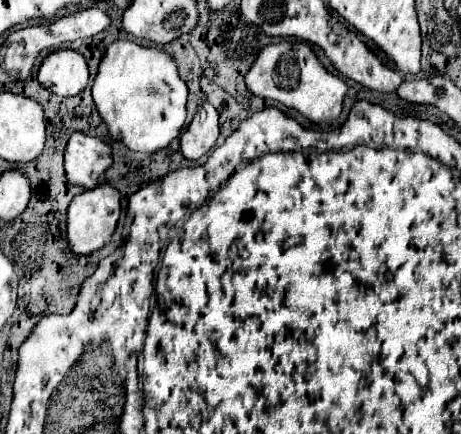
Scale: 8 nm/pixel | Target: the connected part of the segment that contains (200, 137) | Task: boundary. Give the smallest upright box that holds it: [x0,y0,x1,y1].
[181,104,219,160]

